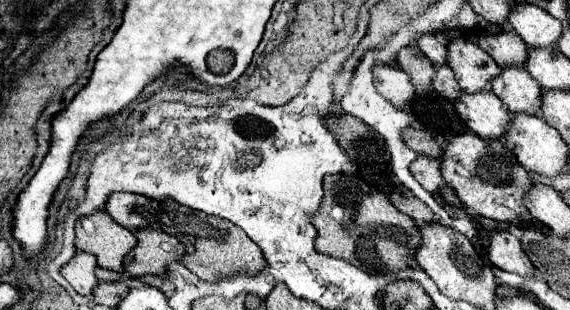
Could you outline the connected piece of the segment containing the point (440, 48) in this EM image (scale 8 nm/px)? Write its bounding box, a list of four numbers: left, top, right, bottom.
[416,34,446,64]

